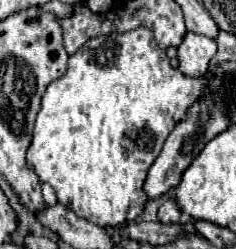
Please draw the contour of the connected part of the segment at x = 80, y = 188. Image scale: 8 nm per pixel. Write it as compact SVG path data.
M145 26L123 34L113 32L91 38L73 56L69 56L65 76L47 86L41 98L41 110L35 118L33 138L27 148L27 166L41 182L51 184L57 200L77 216L103 228L115 228L131 222L143 212L149 200L145 196L143 182L169 132L185 118L187 108L201 98L203 86L217 88L219 84L219 78L189 78L177 68L171 68L165 50L157 48L151 30Z

